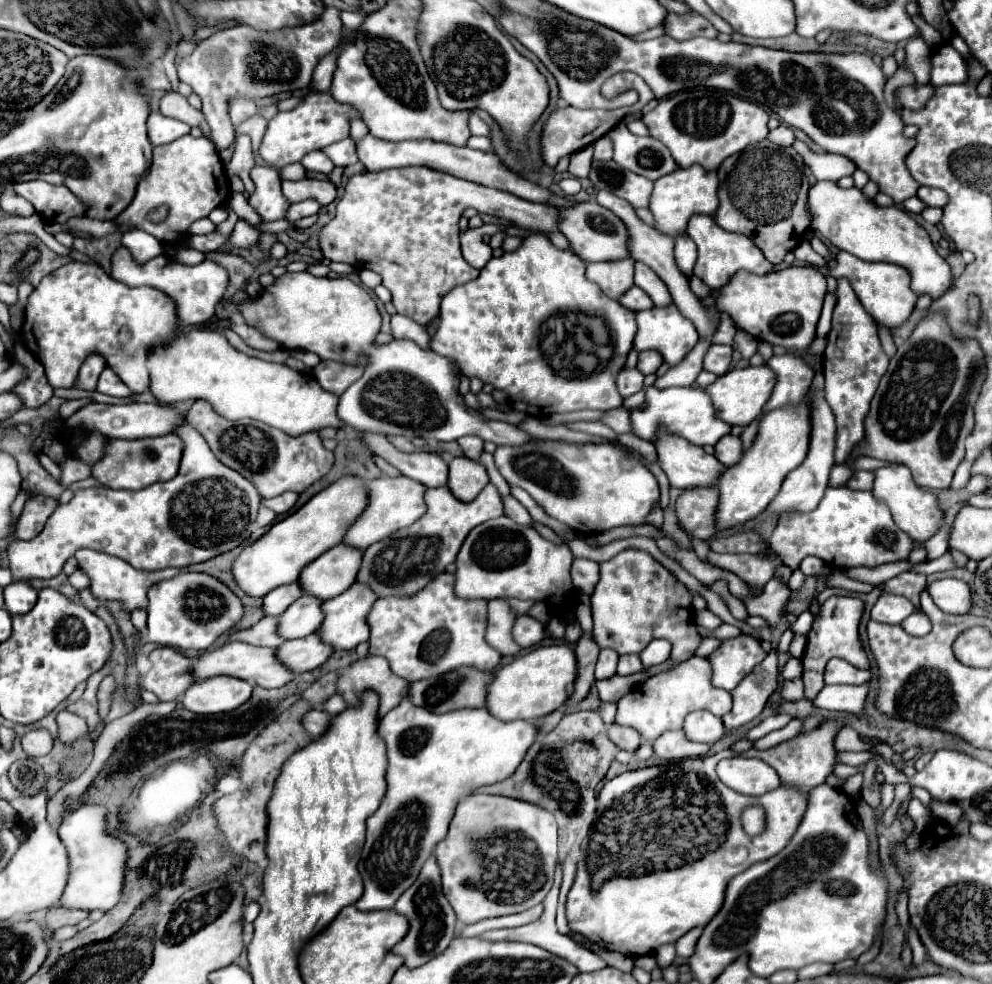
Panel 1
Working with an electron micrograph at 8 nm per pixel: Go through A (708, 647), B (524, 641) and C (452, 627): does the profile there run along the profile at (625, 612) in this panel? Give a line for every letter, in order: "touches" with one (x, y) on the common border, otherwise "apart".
A: touches (698, 644)
B: apart
C: apart

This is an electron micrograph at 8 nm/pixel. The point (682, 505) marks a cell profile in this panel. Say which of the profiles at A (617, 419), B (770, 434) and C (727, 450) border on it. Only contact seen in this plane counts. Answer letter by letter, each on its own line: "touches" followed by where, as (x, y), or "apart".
A: apart
B: touches (715, 508)
C: apart

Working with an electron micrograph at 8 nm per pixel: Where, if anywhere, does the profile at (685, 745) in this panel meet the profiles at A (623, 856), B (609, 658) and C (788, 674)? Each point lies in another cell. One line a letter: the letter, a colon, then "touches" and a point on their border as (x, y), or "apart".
A: touches (692, 757)
B: apart
C: apart

